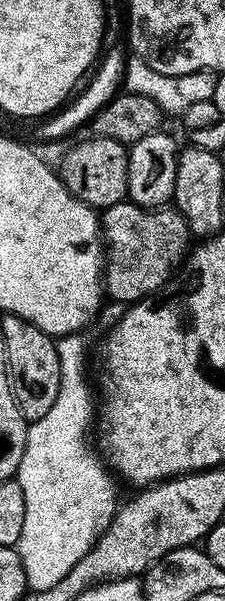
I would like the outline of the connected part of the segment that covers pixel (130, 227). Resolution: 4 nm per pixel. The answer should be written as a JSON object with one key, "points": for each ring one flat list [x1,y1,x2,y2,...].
{"points":[[131,200,107,206,102,212,102,242,106,247,102,285,107,297,131,304,156,293,189,253,188,238,188,221,175,208,149,208]]}

